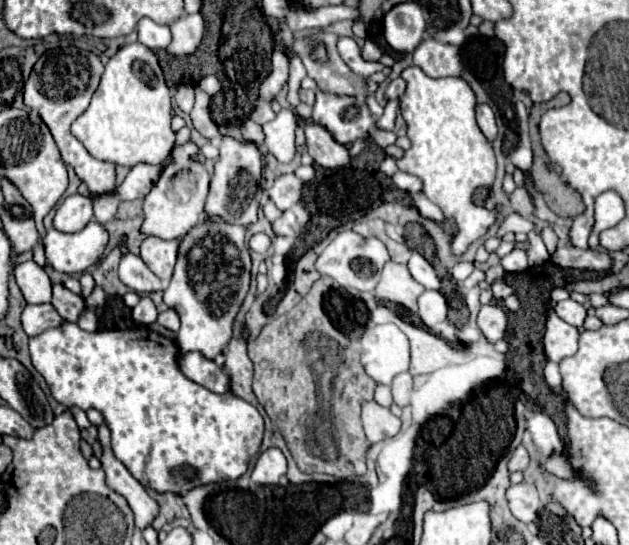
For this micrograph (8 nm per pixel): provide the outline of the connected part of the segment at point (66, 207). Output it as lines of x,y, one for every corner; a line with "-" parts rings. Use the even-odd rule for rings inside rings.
82,194
68,196
56,210
54,228
60,232
82,230
92,220
92,198

